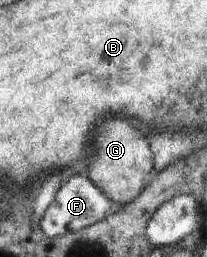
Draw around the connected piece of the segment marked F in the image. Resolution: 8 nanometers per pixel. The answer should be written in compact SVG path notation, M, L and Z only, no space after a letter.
M73 176L58 189L55 199L44 212L40 225L51 239L76 232L104 220L116 210L115 203L87 176Z

